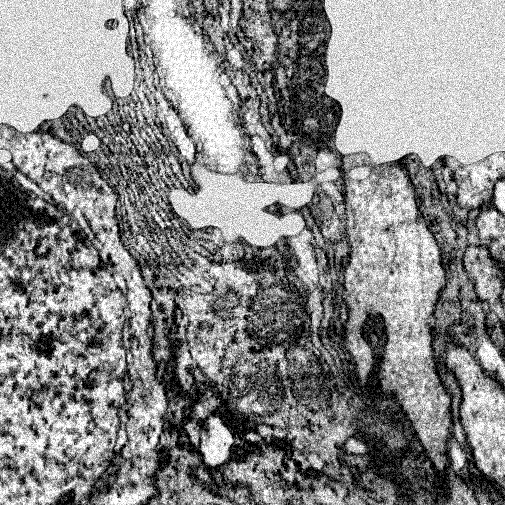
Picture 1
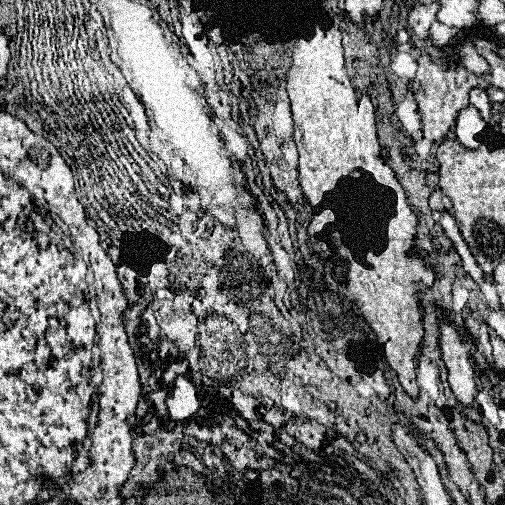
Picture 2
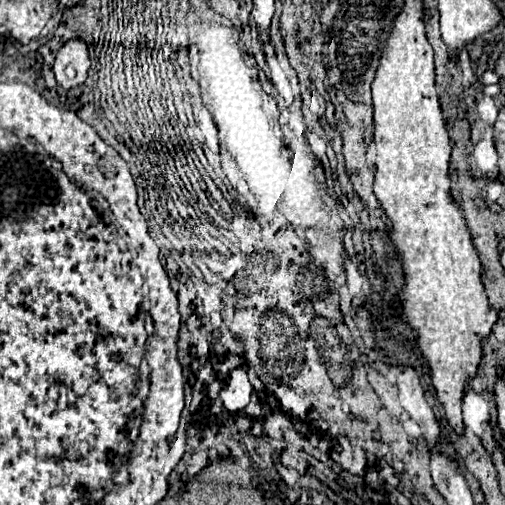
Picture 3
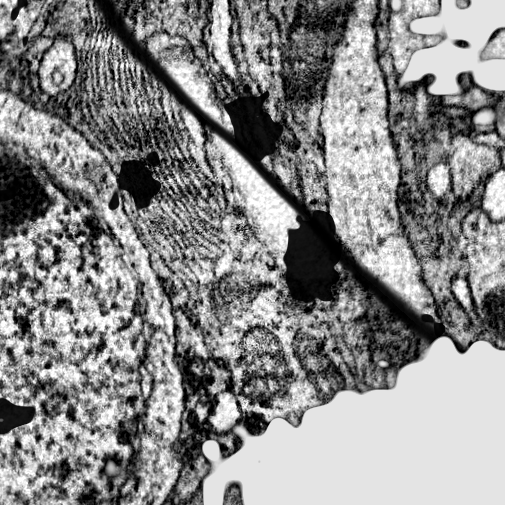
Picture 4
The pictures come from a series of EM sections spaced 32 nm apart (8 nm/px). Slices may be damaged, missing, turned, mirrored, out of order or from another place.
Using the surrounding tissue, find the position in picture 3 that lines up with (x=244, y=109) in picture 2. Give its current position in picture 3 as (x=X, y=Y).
(x=328, y=114)

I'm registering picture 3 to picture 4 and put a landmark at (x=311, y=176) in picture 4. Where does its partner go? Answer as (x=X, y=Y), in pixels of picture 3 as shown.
(x=358, y=141)

